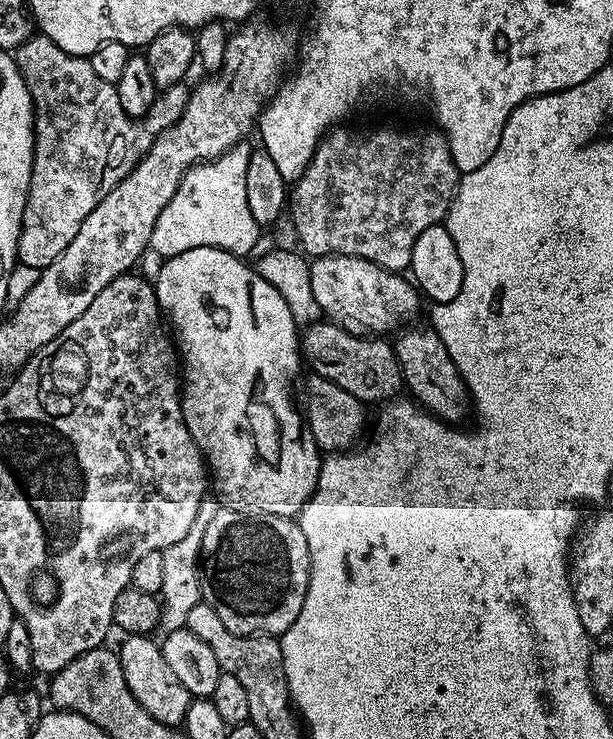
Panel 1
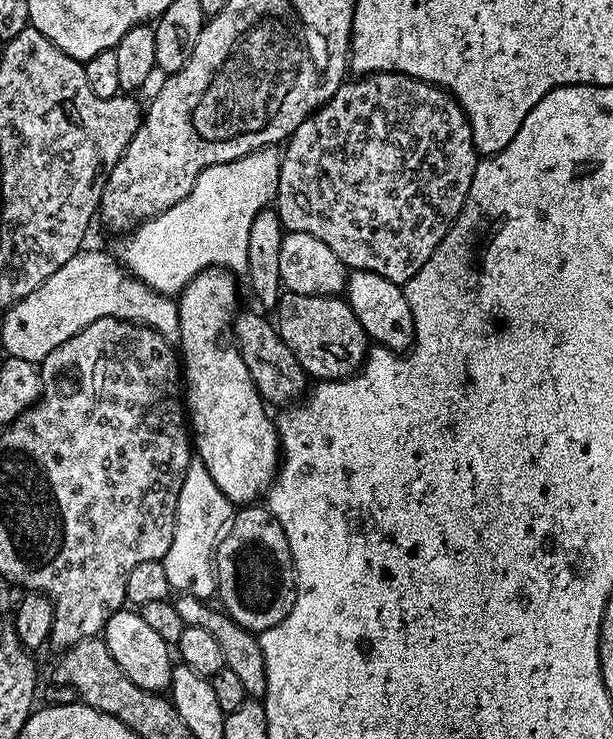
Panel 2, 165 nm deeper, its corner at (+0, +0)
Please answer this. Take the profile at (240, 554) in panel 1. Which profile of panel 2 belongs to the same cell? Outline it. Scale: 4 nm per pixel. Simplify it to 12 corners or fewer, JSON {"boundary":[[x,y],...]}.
{"boundary":[[244,506],[216,545],[223,611],[249,632],[290,614],[286,530]]}

